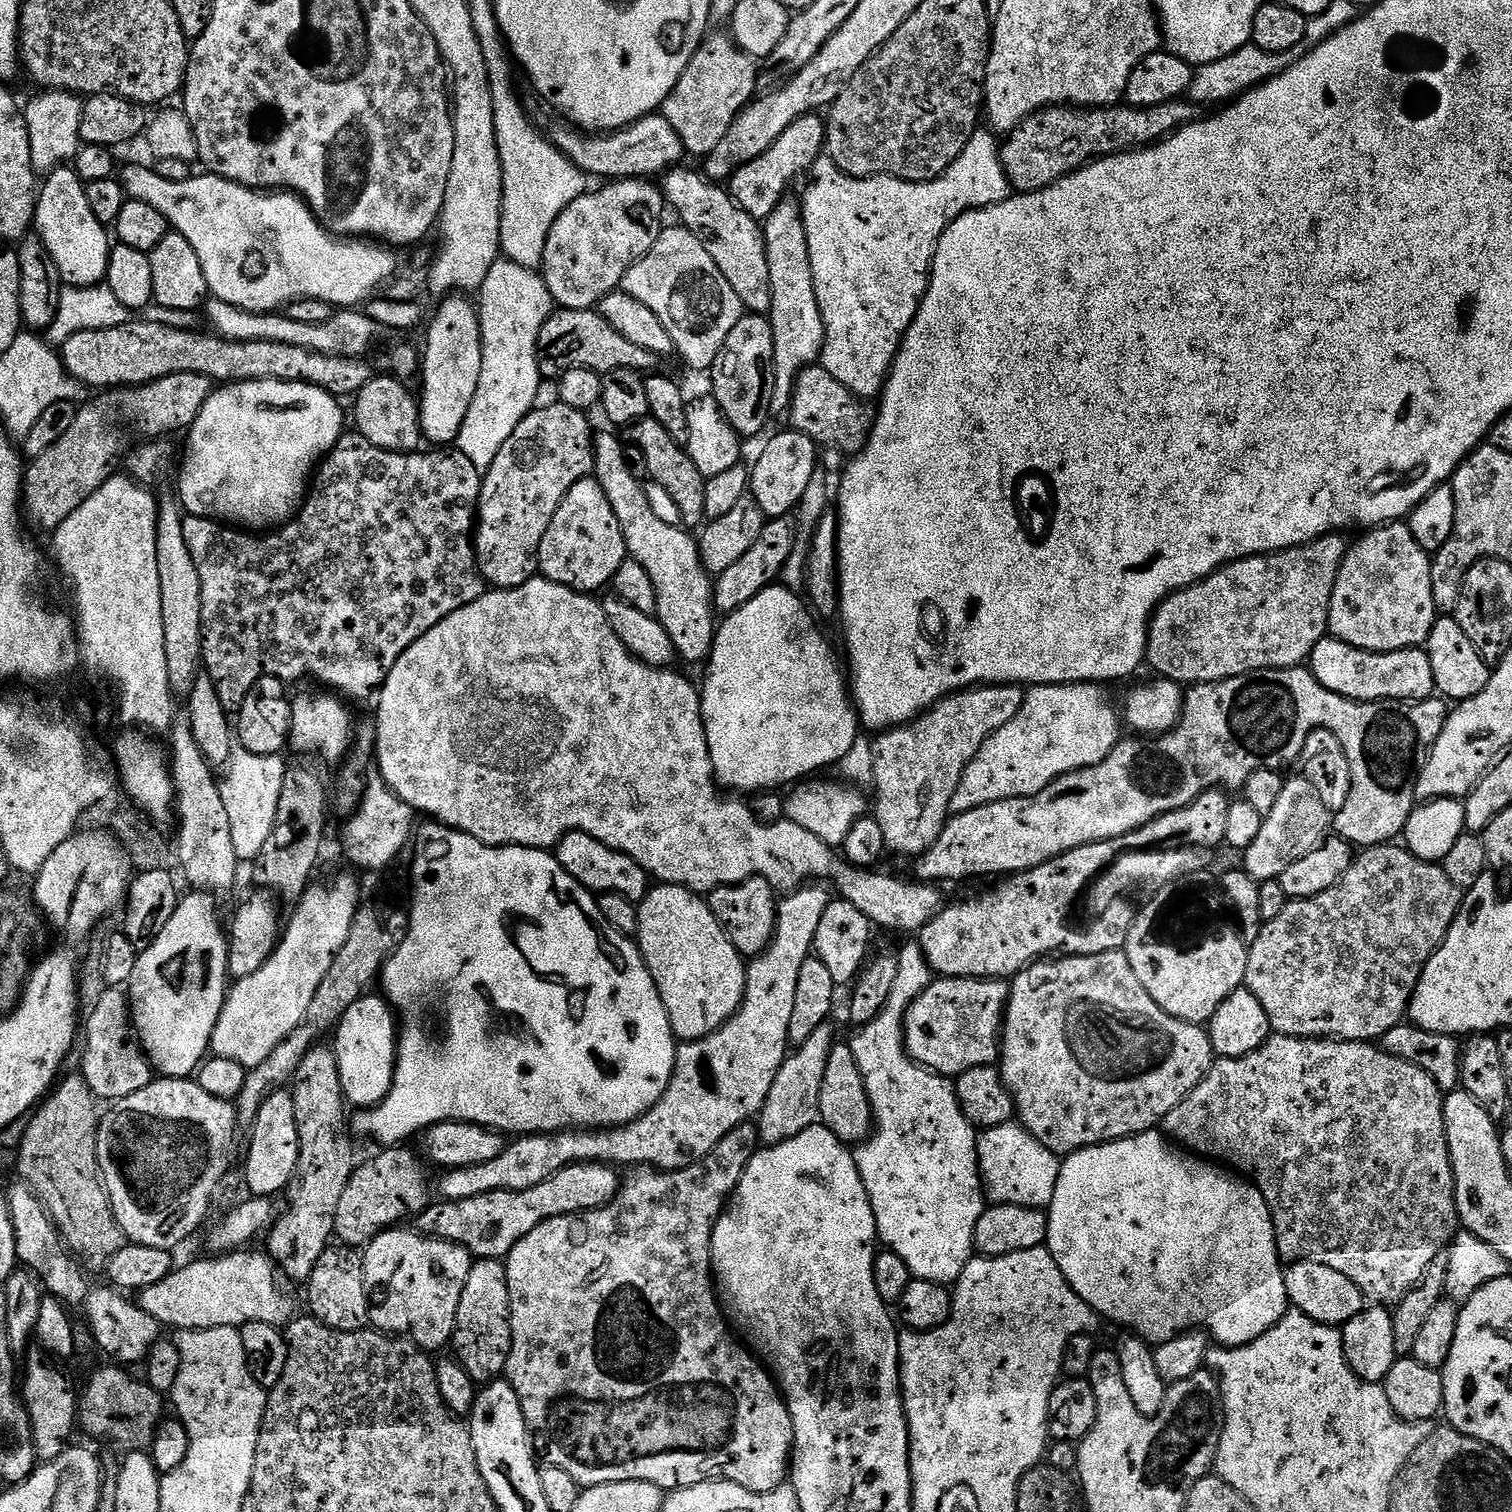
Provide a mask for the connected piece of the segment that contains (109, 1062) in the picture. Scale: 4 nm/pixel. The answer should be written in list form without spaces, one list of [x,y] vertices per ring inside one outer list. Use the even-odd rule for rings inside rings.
[[[120,986],[105,987],[105,992],[96,1000],[92,1013],[88,1016],[88,1025],[82,1028],[82,1044],[84,1040],[84,1069],[82,1075],[90,1090],[96,1095],[97,1101],[115,1102],[142,1090],[154,1079],[154,1069],[148,1062],[148,1057],[140,1041],[134,1035],[132,1027],[132,1013],[125,989]]]

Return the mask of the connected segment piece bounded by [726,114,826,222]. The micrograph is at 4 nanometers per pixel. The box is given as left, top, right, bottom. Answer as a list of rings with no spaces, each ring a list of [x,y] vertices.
[[[816,114],[799,116],[794,123],[786,126],[786,130],[782,130],[782,134],[778,134],[776,141],[761,156],[732,173],[726,184],[727,191],[739,208],[763,222],[785,199],[784,191],[799,178],[800,172],[806,171],[812,163],[815,165],[821,159],[819,156],[822,156],[825,148],[825,121]]]

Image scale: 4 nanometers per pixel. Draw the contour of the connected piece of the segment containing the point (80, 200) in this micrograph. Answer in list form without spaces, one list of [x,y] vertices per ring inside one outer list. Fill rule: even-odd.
[[[61,166],[43,181],[36,197],[34,232],[50,250],[50,258],[58,266],[65,285],[80,288],[99,285],[108,274],[109,229],[90,210],[86,202],[86,184],[75,167]]]

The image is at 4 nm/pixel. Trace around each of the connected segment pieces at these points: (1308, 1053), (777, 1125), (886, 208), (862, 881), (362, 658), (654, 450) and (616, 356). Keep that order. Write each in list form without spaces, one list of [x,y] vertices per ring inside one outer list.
[[[1273,1034],[1261,1048],[1250,1054],[1217,1059],[1190,1095],[1178,1102],[1170,1114],[1166,1114],[1162,1132],[1181,1149],[1248,1175],[1245,1177],[1256,1185],[1268,1203],[1281,1261],[1309,1260],[1315,1264],[1325,1264],[1330,1266],[1330,1270],[1338,1270],[1338,1274],[1346,1274],[1350,1282],[1364,1291],[1369,1301],[1380,1306],[1395,1306],[1423,1280],[1428,1267],[1441,1259],[1442,1253],[1458,1231],[1456,1187],[1448,1139],[1444,1133],[1444,1098],[1445,1093],[1441,1092],[1438,1082],[1434,1082],[1426,1070],[1402,1058],[1394,1058],[1375,1043]]]
[[[831,1023],[818,1026],[818,1030],[814,1030],[806,1042],[795,1045],[782,1062],[778,1078],[774,1078],[774,1086],[770,1086],[770,1094],[766,1094],[766,1102],[758,1117],[760,1138],[765,1145],[786,1142],[820,1120],[822,1077],[826,1074],[832,1045],[838,1040],[838,1036],[832,1033],[832,1027]]]
[[[984,126],[977,127],[976,133],[972,135],[966,146],[966,150],[962,150],[962,154],[944,171],[943,176],[937,176],[935,180],[926,180],[922,184],[914,184],[911,180],[893,180],[891,176],[877,176],[875,178],[847,176],[845,172],[841,172],[831,162],[821,163],[819,168],[820,173],[817,174],[816,181],[804,192],[802,215],[804,217],[806,242],[808,243],[810,270],[814,280],[814,294],[818,300],[822,322],[824,323],[822,367],[834,378],[838,378],[838,382],[842,382],[842,386],[846,386],[846,390],[850,390],[853,396],[857,398],[865,398],[864,396],[876,398],[884,390],[884,382],[888,378],[888,371],[892,368],[892,363],[896,361],[896,355],[900,353],[900,345],[904,342],[904,335],[908,333],[908,327],[914,322],[914,318],[920,309],[920,303],[924,301],[924,296],[928,293],[928,278],[932,271],[932,258],[936,255],[936,244],[940,240],[940,235],[963,212],[971,212],[974,208],[985,208],[990,204],[1007,200],[1010,195],[1008,176],[1004,173],[1004,167],[1000,161],[997,137]]]
[[[855,866],[845,867],[845,872],[836,876],[836,884],[840,887],[839,895],[848,900],[866,918],[871,920],[877,929],[889,928],[892,932],[919,933],[926,922],[930,922],[942,907],[940,892],[935,883],[932,882],[911,882],[907,884],[896,876],[887,876],[880,870],[865,870]]]
[[[341,435],[335,448],[323,457],[311,481],[310,491],[295,517],[267,534],[249,534],[206,516],[185,515],[182,534],[186,534],[186,546],[198,569],[198,582],[202,582],[202,668],[211,678],[218,698],[222,698],[222,706],[226,709],[239,709],[246,694],[250,694],[252,687],[263,676],[273,676],[285,682],[309,676],[320,683],[317,685],[335,690],[345,697],[364,696],[372,691],[375,693],[390,674],[394,662],[398,662],[400,655],[415,640],[425,636],[451,612],[474,602],[486,591],[486,581],[477,569],[474,551],[474,517],[480,502],[482,483],[482,472],[476,464],[457,450],[387,452],[384,448],[374,446],[362,435],[348,435]]]
[[[650,414],[631,425],[630,432],[632,432],[633,442],[640,447],[640,452],[644,455],[644,464],[648,467],[649,474],[656,479],[658,487],[668,491],[669,498],[676,503],[681,518],[685,520],[683,523],[685,525],[698,523],[699,525],[705,519],[704,486],[706,480],[700,475],[698,466],[694,466],[694,462],[682,447],[681,441],[675,440],[666,430],[666,426],[662,426],[662,422],[658,422]]]
[[[560,308],[553,311],[552,315],[541,328],[538,347],[539,365],[545,373],[555,373],[557,370],[566,368],[589,368],[601,374],[605,372],[613,372],[619,368],[635,368],[637,370],[652,370],[655,364],[658,364],[658,358],[650,350],[642,350],[642,346],[634,346],[634,342],[630,342],[626,338],[622,338],[622,334],[618,334],[618,330],[614,330],[614,326],[610,326],[610,322],[606,322],[606,318],[602,318],[599,311],[583,308],[582,310],[574,310],[573,308]]]

